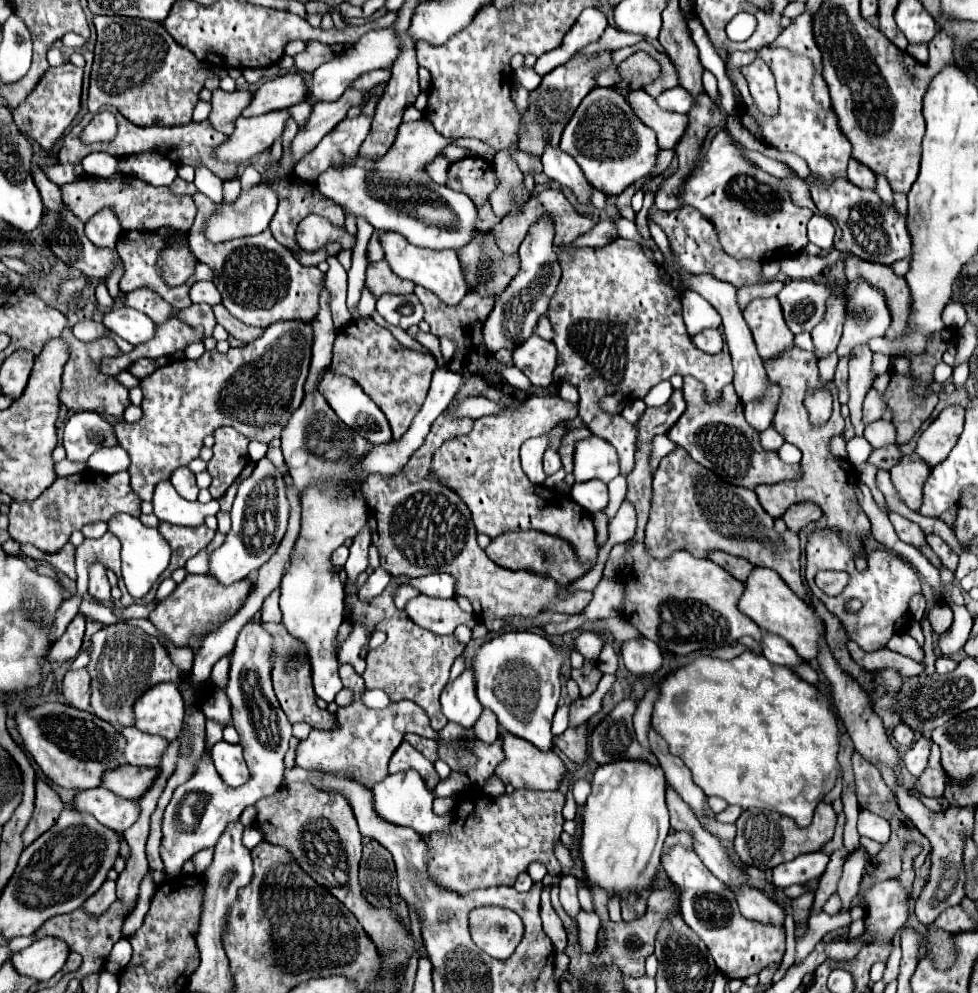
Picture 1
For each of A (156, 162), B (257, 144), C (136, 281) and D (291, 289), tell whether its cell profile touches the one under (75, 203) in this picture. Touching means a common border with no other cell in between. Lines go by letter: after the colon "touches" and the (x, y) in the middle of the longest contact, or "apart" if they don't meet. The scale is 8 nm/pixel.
A: touches (143, 180)
B: apart
C: touches (149, 231)
D: touches (195, 215)

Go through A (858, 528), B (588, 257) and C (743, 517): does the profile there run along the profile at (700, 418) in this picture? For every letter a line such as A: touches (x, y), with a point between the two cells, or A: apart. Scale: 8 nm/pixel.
A: touches (783, 481)
B: touches (703, 387)
C: touches (712, 470)

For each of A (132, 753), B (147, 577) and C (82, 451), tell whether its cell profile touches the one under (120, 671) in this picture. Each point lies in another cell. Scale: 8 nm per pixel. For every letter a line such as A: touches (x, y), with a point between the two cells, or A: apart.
A: touches (126, 726)
B: apart
C: apart

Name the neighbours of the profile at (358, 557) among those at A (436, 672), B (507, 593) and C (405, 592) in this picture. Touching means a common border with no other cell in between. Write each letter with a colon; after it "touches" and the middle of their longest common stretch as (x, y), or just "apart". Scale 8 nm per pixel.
A: touches (357, 577)
B: touches (370, 533)
C: apart

